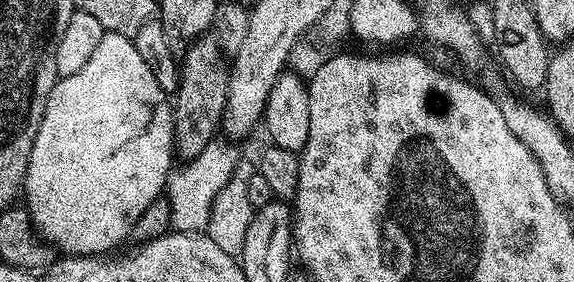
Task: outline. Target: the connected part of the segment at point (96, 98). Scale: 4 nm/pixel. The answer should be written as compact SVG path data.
M106 32L85 66L73 77L56 82L49 93L22 194L36 232L67 255L105 255L135 229L135 222L153 205L173 170L175 116L172 100L157 85L153 72L137 53L134 38Z

